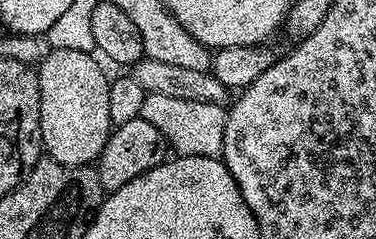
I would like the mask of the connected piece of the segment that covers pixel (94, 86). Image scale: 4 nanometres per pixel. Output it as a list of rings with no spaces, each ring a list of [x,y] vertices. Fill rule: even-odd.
[[[55,48],[37,66],[42,149],[61,165],[86,167],[94,163],[113,129],[109,114],[110,79],[94,58],[90,52]]]

